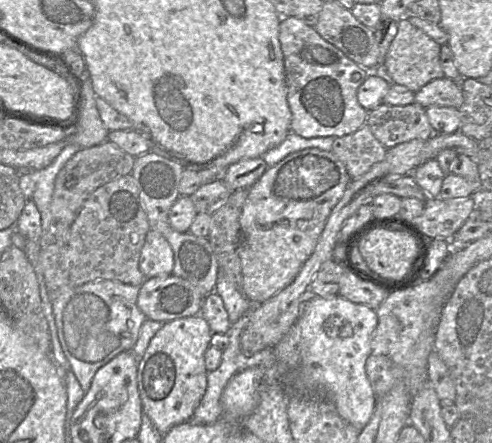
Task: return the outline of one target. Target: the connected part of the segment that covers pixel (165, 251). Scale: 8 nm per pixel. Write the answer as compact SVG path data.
M148 231L141 249L139 268L146 278L173 274L173 250L160 232Z

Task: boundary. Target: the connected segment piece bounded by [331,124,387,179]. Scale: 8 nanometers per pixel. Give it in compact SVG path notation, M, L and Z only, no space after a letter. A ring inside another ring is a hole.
M364 124L351 134L335 137L331 151L343 162L351 179L365 174L374 164L382 161L387 148Z

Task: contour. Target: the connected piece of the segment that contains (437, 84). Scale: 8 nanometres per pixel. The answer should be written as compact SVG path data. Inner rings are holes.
M447 77L437 78L415 93L414 102L424 108L429 106L447 106L460 108L464 102L464 95L456 81Z

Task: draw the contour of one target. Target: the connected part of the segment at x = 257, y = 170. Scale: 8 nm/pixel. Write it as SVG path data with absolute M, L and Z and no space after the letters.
M262 157L242 159L227 167L223 181L230 191L250 188L267 170L268 166Z

